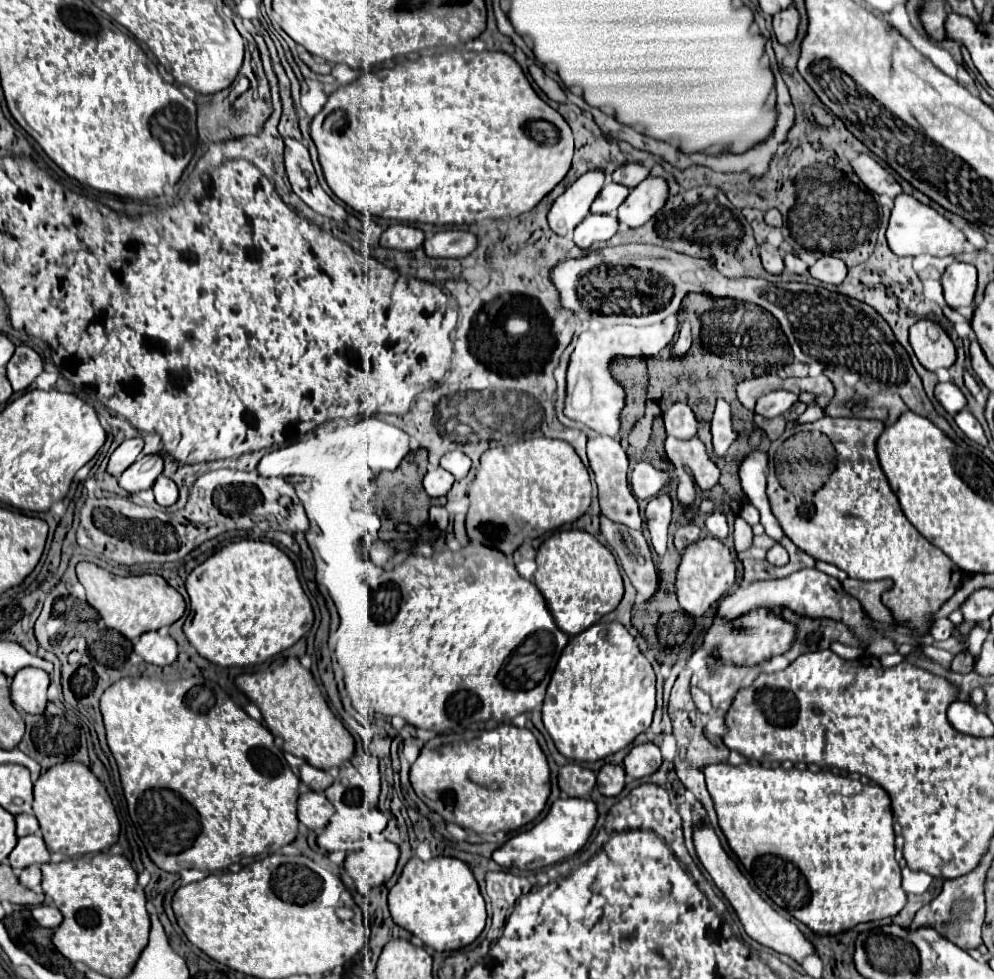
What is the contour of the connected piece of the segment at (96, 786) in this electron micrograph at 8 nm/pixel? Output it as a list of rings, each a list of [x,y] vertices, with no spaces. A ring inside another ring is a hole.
[[[67,761],[41,773],[35,783],[33,813],[39,821],[43,841],[49,851],[61,851],[69,857],[97,853],[117,843],[119,819],[107,789],[83,763]]]

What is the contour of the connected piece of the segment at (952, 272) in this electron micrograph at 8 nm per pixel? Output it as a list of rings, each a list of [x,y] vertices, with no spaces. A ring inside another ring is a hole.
[[[953,263],[943,273],[943,291],[949,307],[971,307],[977,291],[977,269],[969,263]]]

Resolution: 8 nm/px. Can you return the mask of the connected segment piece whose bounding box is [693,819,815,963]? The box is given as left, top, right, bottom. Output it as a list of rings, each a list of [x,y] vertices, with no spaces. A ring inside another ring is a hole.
[[[709,819],[693,823],[693,843],[695,843],[695,853],[701,861],[701,865],[707,869],[707,873],[711,875],[715,885],[721,889],[721,893],[729,899],[729,903],[737,911],[737,915],[739,915],[739,919],[741,919],[741,923],[743,923],[743,927],[751,939],[755,939],[757,943],[761,943],[761,945],[765,945],[765,947],[769,947],[781,955],[791,957],[797,963],[801,963],[809,955],[815,955],[815,945],[803,935],[803,931],[793,921],[781,917],[765,899],[761,899],[761,895],[757,895],[751,889],[749,881],[739,871],[737,863],[721,847],[721,841],[719,841],[713,825],[709,823]]]

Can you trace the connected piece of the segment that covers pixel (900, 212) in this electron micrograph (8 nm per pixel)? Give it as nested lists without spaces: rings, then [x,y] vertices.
[[[901,193],[895,197],[895,209],[891,211],[891,221],[887,227],[887,243],[895,255],[933,255],[933,257],[947,257],[957,255],[963,249],[965,235],[953,227],[945,217],[941,217],[935,209],[919,203],[915,197]]]

